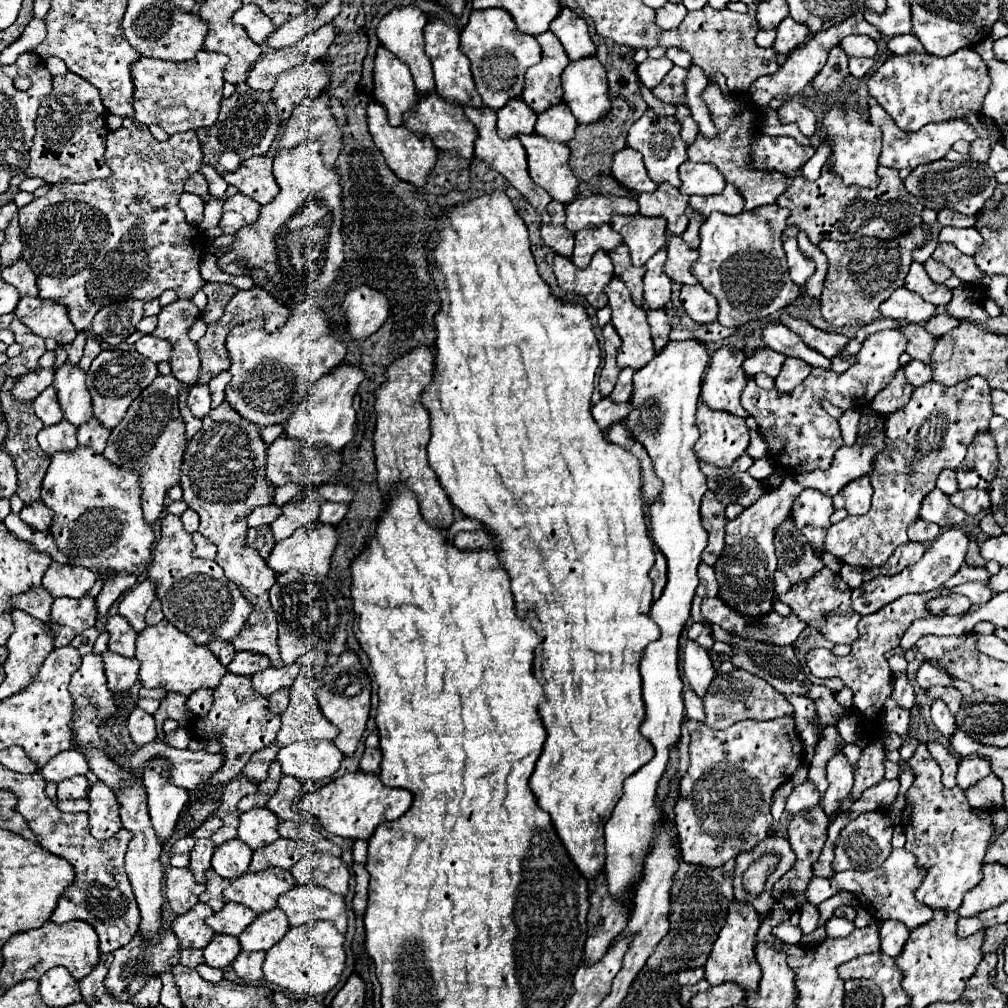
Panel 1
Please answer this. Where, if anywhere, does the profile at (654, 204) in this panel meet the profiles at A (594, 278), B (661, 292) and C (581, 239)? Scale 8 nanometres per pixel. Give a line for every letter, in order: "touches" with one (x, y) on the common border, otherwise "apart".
A: apart
B: apart
C: apart

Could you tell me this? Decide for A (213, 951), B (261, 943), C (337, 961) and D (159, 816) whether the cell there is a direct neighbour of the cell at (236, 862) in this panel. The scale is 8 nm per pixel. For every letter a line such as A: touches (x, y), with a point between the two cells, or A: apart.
A: apart
B: apart
C: apart
D: apart

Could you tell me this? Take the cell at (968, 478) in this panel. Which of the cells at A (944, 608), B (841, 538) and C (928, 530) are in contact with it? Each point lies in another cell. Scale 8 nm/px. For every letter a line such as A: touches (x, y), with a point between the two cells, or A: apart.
A: apart
B: touches (970, 444)
C: apart

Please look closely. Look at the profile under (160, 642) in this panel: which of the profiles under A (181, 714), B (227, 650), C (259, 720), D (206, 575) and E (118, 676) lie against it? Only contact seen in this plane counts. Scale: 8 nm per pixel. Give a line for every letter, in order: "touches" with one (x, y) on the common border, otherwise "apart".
A: touches (177, 693)
B: touches (218, 659)
C: touches (220, 681)
D: touches (176, 627)
E: touches (139, 668)

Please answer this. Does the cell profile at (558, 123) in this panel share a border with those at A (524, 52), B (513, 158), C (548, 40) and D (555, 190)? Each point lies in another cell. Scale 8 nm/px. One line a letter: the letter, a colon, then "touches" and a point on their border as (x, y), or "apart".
A: apart
B: apart
C: touches (549, 106)
D: touches (549, 139)

